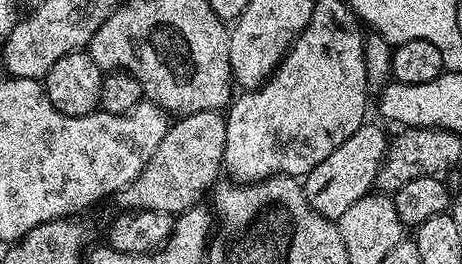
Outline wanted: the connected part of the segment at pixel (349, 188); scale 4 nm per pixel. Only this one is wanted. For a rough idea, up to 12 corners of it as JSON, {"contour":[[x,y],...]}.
{"contour":[[365,124],[302,179],[338,220],[372,193],[389,134]]}

